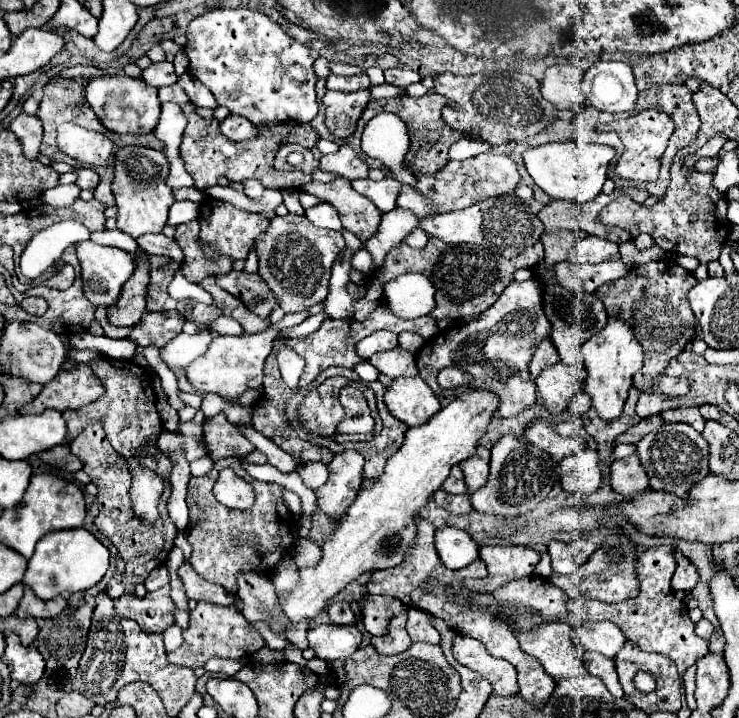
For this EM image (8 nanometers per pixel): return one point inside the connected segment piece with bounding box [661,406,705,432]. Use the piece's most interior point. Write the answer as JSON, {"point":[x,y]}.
{"point":[691,415]}

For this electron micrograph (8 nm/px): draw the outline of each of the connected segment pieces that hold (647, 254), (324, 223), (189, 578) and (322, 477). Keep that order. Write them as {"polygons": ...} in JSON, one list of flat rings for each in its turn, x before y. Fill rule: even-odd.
{"polygons":[[[633,240,621,242,619,244,619,250,621,250,621,260,627,266,631,266,631,268,643,266,643,264,647,264,651,260,663,260,665,258,665,250,663,248,655,246,655,248,649,248,649,250,639,250]],[[317,204,313,208,305,210,305,216,317,226,317,228,329,228,329,230,341,230,341,220,337,216,337,210,331,204]],[[183,562,177,570,181,582,183,582,183,588,185,588,185,594,187,598,195,598,195,600,207,600,207,602,213,602,213,604,223,604,223,606,231,606,235,604,237,596,233,594,227,594,223,586,217,586,217,584,211,584,207,580,203,580,189,562]],[[323,462,299,464,297,472,311,490,317,490,319,486,323,486,327,482,327,464,323,464]]]}

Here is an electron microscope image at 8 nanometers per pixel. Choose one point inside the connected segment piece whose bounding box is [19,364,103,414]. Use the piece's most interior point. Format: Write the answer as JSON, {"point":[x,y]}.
{"point":[74,388]}

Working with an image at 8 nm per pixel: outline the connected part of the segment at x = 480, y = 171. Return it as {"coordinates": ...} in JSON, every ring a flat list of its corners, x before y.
{"coordinates":[[483,152,475,158,455,162,451,160,445,168,441,168,435,176,417,176,417,190,427,196,433,204,437,204,439,212,451,212,459,208,467,208,479,200,507,194,519,186,519,172,517,164,507,154,493,154]]}

